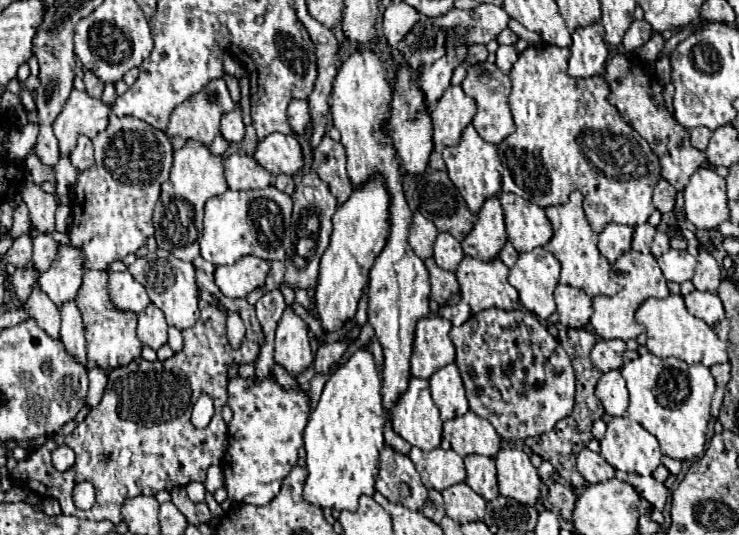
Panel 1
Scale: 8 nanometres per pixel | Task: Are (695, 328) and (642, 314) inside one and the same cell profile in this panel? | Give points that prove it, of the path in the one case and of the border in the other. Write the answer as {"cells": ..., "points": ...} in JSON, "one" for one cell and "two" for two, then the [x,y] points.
{"cells":"one","points":[[686,331]]}

